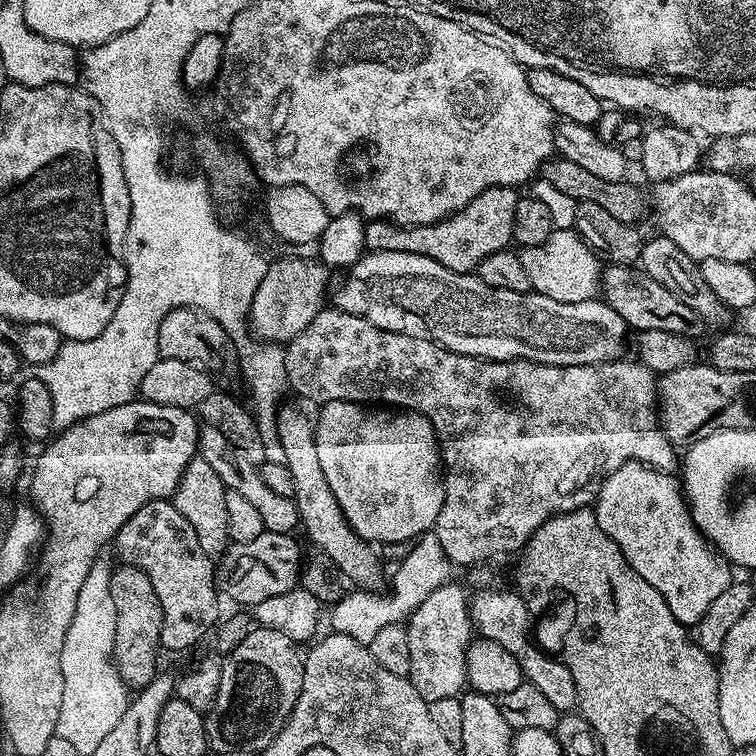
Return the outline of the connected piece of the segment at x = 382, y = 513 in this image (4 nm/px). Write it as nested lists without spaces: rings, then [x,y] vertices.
[[[332,400],[328,404],[319,405],[320,413],[314,416],[316,444],[319,457],[319,465],[322,466],[326,479],[330,482],[330,489],[334,492],[334,497],[338,500],[338,506],[345,516],[346,522],[361,539],[371,542],[376,546],[385,544],[415,541],[424,535],[425,532],[431,532],[435,529],[436,519],[442,510],[444,501],[445,477],[442,475],[442,457],[440,455],[440,445],[436,438],[434,426],[420,412],[411,410],[393,410],[388,406],[369,406],[368,404],[355,404],[349,400]]]

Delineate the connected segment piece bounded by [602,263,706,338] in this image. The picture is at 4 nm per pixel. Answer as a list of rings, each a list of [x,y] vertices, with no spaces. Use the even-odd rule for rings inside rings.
[[[609,263],[606,268],[606,287],[602,292],[604,303],[609,304],[625,322],[627,322],[637,333],[646,330],[666,330],[675,336],[690,336],[700,338],[706,332],[706,325],[686,302],[674,298],[666,286],[654,282],[639,267],[627,264]]]

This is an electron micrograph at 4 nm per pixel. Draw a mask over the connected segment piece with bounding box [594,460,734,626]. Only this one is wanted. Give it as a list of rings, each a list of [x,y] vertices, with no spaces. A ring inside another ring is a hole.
[[[631,460],[604,479],[594,511],[598,526],[619,546],[630,566],[666,598],[670,614],[685,626],[695,626],[710,610],[714,598],[734,583],[733,565],[709,544],[692,521],[688,501],[675,475]]]

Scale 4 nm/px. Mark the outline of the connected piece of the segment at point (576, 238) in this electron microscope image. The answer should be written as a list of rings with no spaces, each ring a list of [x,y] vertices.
[[[554,230],[546,242],[538,246],[520,248],[518,255],[522,266],[526,269],[526,274],[530,274],[532,291],[542,294],[546,298],[554,298],[554,302],[586,302],[587,300],[597,299],[602,292],[602,264],[598,259],[597,253],[588,247],[588,244],[574,230],[560,232]]]

